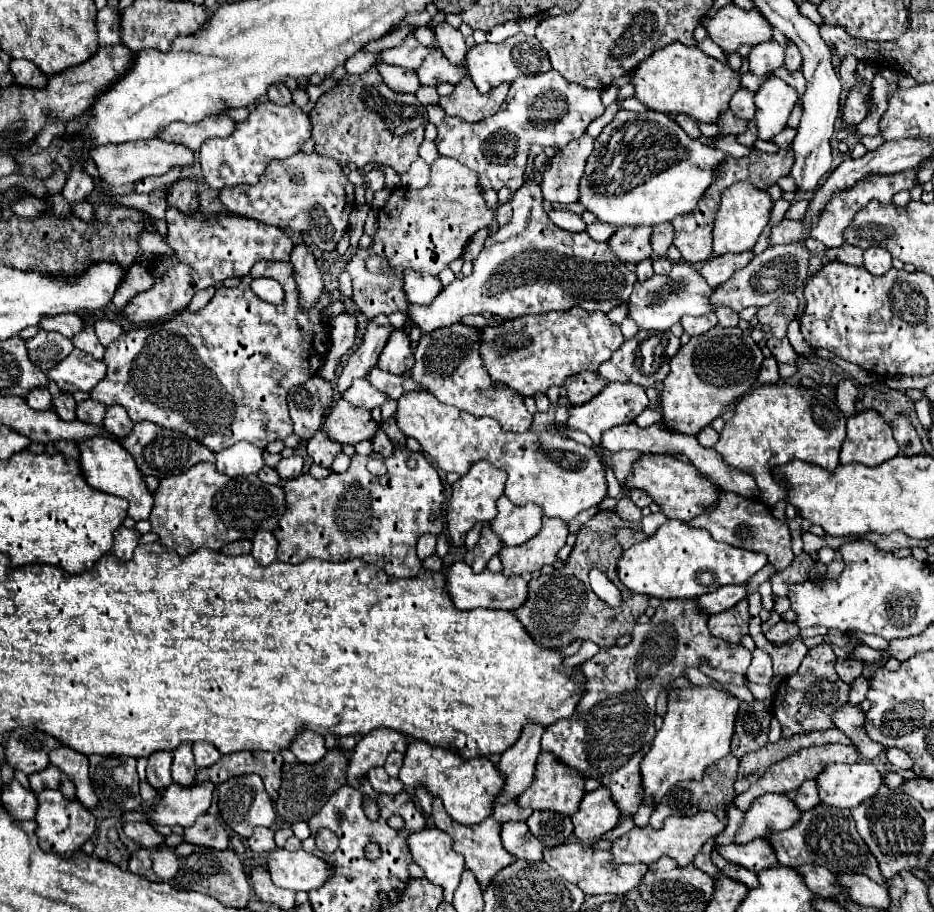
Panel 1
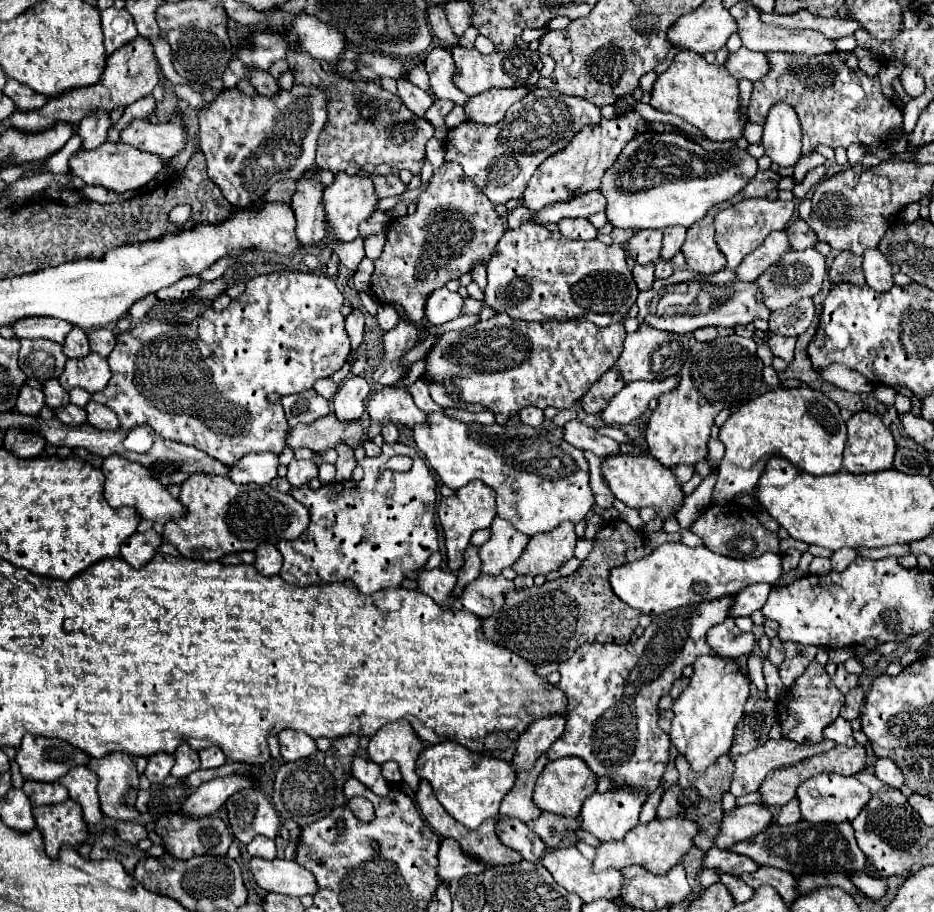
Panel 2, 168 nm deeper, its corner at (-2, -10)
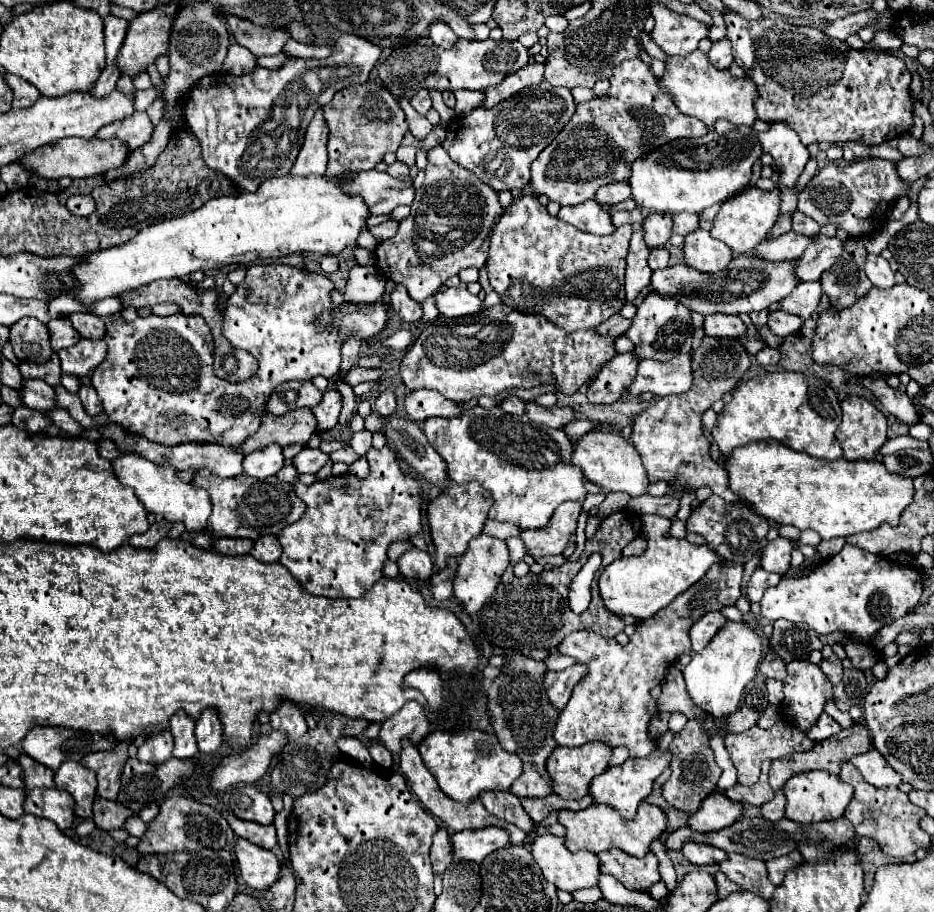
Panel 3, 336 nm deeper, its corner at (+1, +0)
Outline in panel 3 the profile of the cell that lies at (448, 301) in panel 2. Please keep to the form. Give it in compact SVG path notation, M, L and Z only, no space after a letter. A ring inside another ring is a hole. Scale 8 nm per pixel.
M443 288L435 296L437 310L441 316L447 318L457 318L457 316L467 316L467 314L477 314L481 310L481 300L473 296L467 288Z

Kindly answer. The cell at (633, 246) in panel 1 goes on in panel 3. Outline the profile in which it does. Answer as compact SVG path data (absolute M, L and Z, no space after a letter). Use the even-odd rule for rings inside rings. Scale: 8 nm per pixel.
M649 214L643 222L643 238L649 248L665 246L665 242L671 238L671 214Z

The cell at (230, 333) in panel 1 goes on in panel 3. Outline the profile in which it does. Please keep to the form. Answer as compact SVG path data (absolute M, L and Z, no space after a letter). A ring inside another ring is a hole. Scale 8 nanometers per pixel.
M255 264L255 266L249 266L247 268L247 276L245 280L235 288L235 292L227 298L225 302L225 308L223 308L223 336L233 344L233 348L243 348L247 352L251 352L257 362L259 362L259 370L255 376L251 376L249 380L245 382L227 382L223 378L217 378L215 372L213 372L213 358L215 358L215 340L213 340L213 334L211 334L211 328L209 324L201 318L201 316L193 316L193 314L173 314L173 316L147 316L147 318L137 318L135 322L125 322L123 318L117 318L113 322L109 322L107 326L107 334L105 334L105 342L109 346L109 352L107 352L107 358L105 362L101 362L101 366L97 366L91 374L91 384L93 388L97 390L99 394L99 400L103 402L103 410L105 414L109 416L111 422L115 424L121 424L125 426L127 430L135 432L135 434L141 434L145 438L149 438L151 442L159 442L159 444L165 444L165 446L175 446L175 444L183 444L183 442L193 442L193 444L221 444L221 446L227 446L227 448L233 448L233 450L239 450L241 444L253 436L259 426L261 426L261 416L265 414L265 406L271 398L271 392L283 384L283 382L289 382L289 380L311 380L313 376L321 374L325 378L333 378L337 372L339 372L339 366L341 366L341 330L337 330L339 326L333 324L333 322L327 322L325 326L319 324L319 318L325 314L325 312L333 312L335 304L331 302L331 292L335 290L333 282L325 276L325 274L319 274L319 272L307 272L303 268L295 268L295 266L287 266L287 264Z

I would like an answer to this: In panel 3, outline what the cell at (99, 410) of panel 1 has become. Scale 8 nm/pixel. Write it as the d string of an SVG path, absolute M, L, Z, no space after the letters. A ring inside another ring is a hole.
M25 380L25 386L23 386L23 390L19 394L21 394L23 404L33 408L33 410L49 412L49 410L57 408L53 386L45 384L41 380Z

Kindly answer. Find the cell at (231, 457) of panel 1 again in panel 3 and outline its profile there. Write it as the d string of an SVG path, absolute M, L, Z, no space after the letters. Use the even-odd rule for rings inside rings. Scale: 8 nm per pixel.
M265 446L263 450L249 452L243 458L243 474L253 478L269 478L281 468L283 468L283 454L279 446Z

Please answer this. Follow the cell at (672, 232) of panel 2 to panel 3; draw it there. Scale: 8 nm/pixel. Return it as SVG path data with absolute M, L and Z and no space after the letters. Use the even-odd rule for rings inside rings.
M673 214L673 234L689 234L691 230L695 230L699 224L699 216L697 214Z

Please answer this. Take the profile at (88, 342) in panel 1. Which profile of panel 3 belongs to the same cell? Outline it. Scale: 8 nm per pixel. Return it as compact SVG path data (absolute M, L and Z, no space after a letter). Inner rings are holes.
M69 318L51 320L47 326L49 326L49 334L51 334L51 346L55 352L59 352L61 348L69 348L81 340L77 330L73 330Z

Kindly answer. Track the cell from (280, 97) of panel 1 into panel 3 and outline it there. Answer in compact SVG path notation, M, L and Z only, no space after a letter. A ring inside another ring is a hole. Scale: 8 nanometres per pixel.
M231 44L227 58L223 62L223 72L233 74L233 76L243 76L251 74L257 68L257 56L253 56L247 48L239 44Z

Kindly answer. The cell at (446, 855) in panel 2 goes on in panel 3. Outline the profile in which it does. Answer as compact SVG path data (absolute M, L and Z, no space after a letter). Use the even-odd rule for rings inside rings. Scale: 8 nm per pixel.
M491 826L481 830L455 832L451 836L451 848L453 848L453 856L459 860L483 862L485 856L503 848L507 840L509 840L509 834L505 830Z

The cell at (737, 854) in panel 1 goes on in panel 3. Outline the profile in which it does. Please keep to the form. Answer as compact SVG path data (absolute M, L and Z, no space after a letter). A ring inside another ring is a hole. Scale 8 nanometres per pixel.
M687 842L683 846L683 854L691 864L697 866L707 866L707 864L719 864L727 860L727 852L717 850L715 846L709 844L697 844L697 842Z

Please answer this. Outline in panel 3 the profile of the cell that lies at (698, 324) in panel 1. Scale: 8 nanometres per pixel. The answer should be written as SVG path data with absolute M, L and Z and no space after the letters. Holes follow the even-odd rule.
M725 314L705 316L703 330L707 336L715 336L715 338L743 338L745 336L745 324L739 316L725 316Z

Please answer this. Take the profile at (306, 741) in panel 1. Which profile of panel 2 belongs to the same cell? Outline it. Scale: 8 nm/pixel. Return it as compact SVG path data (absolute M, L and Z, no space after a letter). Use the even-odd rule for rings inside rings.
M282 730L278 734L280 740L280 754L286 762L294 762L298 758L306 758L316 752L316 742L298 730Z

